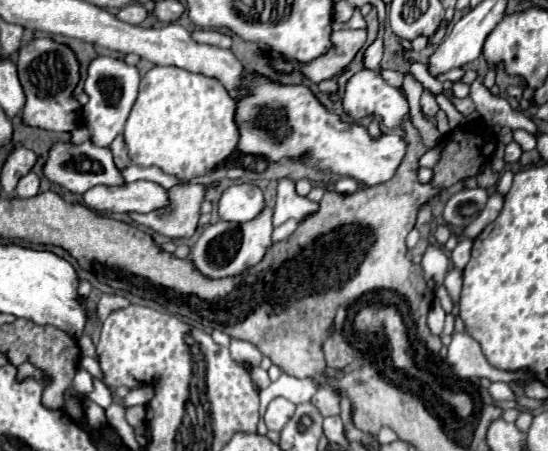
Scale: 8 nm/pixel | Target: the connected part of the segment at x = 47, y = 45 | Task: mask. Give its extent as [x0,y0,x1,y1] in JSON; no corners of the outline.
[16,39,80,131]

